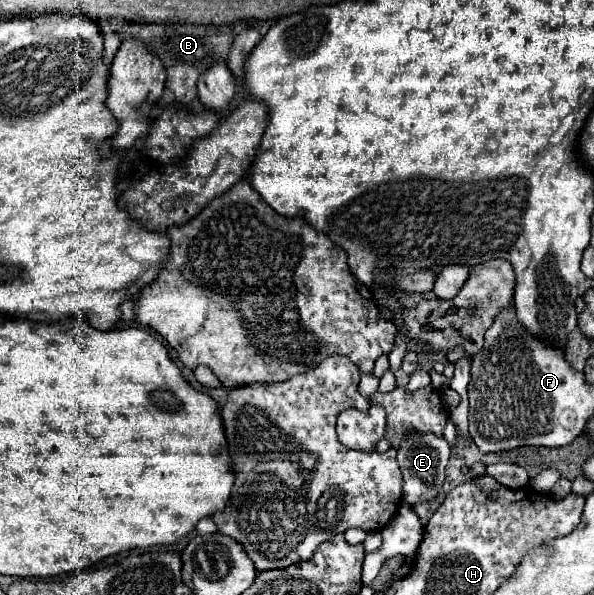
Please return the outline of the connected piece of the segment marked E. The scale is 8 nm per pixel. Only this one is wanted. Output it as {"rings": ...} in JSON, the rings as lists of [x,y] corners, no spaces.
{"rings":[[[410,434],[410,438],[402,438],[398,448],[398,464],[404,474],[404,502],[434,502],[444,488],[444,468],[450,458],[450,448],[444,438],[434,438],[428,434]]]}

